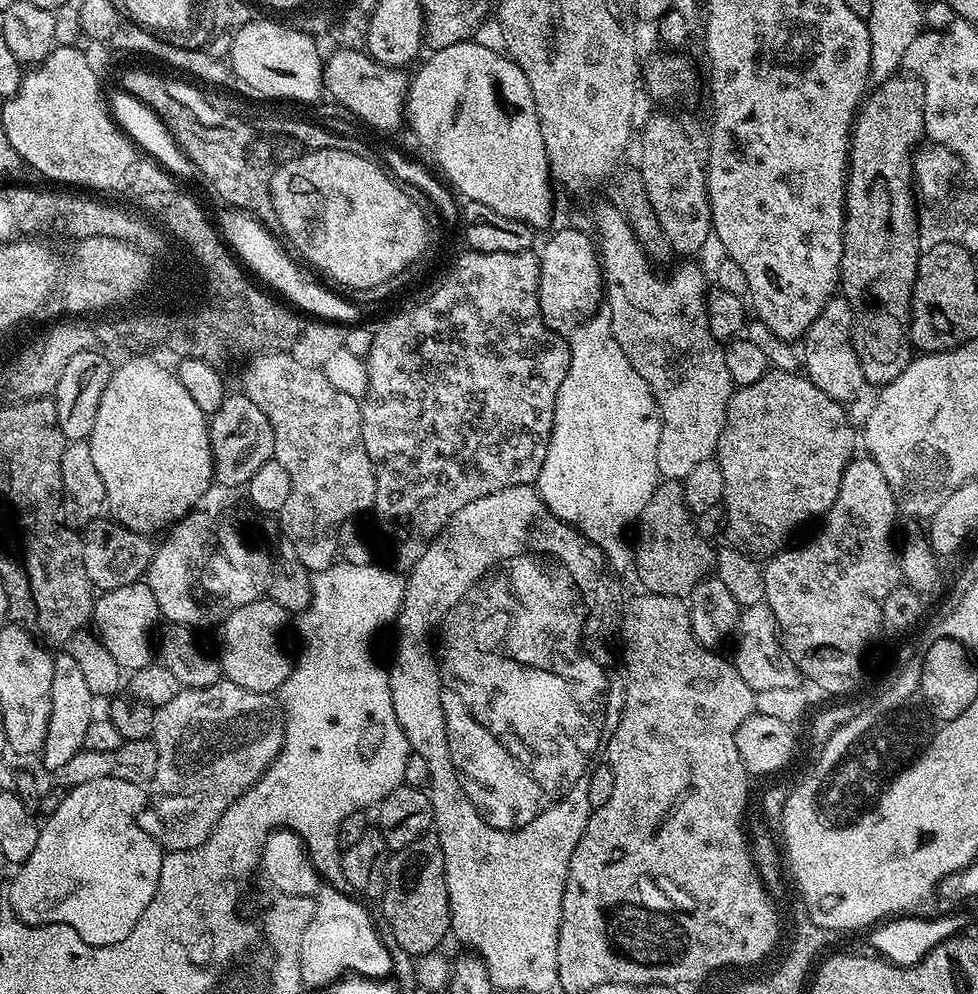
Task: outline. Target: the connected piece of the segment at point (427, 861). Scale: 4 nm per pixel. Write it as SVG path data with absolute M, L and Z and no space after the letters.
M429 834L410 842L410 846L395 849L388 858L386 874L386 890L382 897L384 904L384 920L387 931L398 938L398 946L413 956L425 956L428 952L437 951L444 939L449 939L452 919L450 918L450 902L446 890L446 874L444 873L444 855L442 846L435 835Z

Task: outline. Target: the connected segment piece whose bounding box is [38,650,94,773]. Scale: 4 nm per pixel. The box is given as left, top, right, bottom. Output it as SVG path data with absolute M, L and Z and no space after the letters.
M57 651L54 659L56 665L52 689L50 689L50 726L46 730L46 742L38 756L39 759L44 759L44 764L50 771L59 773L66 766L66 762L70 762L70 758L74 758L74 754L81 752L84 747L86 730L94 718L92 712L94 697L82 670L78 667L78 662L74 662L68 651Z

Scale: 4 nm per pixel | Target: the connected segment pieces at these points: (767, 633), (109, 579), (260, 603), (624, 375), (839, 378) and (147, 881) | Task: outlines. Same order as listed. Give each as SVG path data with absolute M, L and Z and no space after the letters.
M755 604L754 606L741 608L734 633L735 640L736 645L732 648L730 659L733 666L738 670L738 674L742 674L742 682L746 682L746 686L750 686L753 692L757 693L762 690L784 688L786 686L790 686L791 688L801 687L802 677L800 671L797 670L794 662L788 657L787 652L784 651L782 637L776 626L776 619L768 604Z
M111 518L90 522L82 529L82 562L86 562L86 574L93 589L109 592L118 586L137 583L147 573L152 561L152 540L151 535L130 530Z
M261 598L246 606L238 606L220 621L216 644L220 647L220 667L227 670L227 679L243 688L253 688L255 692L279 693L293 665L290 656L288 660L287 654L280 649L280 631L285 620L288 620L287 613L278 606L278 602Z
M612 335L575 336L568 346L570 370L558 386L546 462L534 488L559 520L604 551L613 573L629 571L634 552L629 541L624 541L624 527L639 520L662 479L658 470L660 412L650 386L630 366L630 358L622 354L622 346Z
M833 298L826 302L822 314L814 318L802 337L802 368L809 380L830 398L849 402L866 388L862 366L852 345L852 311L847 300Z
M94 778L81 784L69 787L69 792L60 800L60 805L49 816L48 820L40 827L38 843L34 851L24 864L17 867L17 872L8 894L10 898L11 912L18 920L26 922L27 925L68 925L88 945L95 948L102 946L116 945L133 932L139 918L145 913L146 907L153 900L154 891L158 886L158 878L161 877L161 862L163 860L163 847L154 837L146 834L137 822L137 815L146 807L146 792L141 785L134 782L126 782L122 778Z

